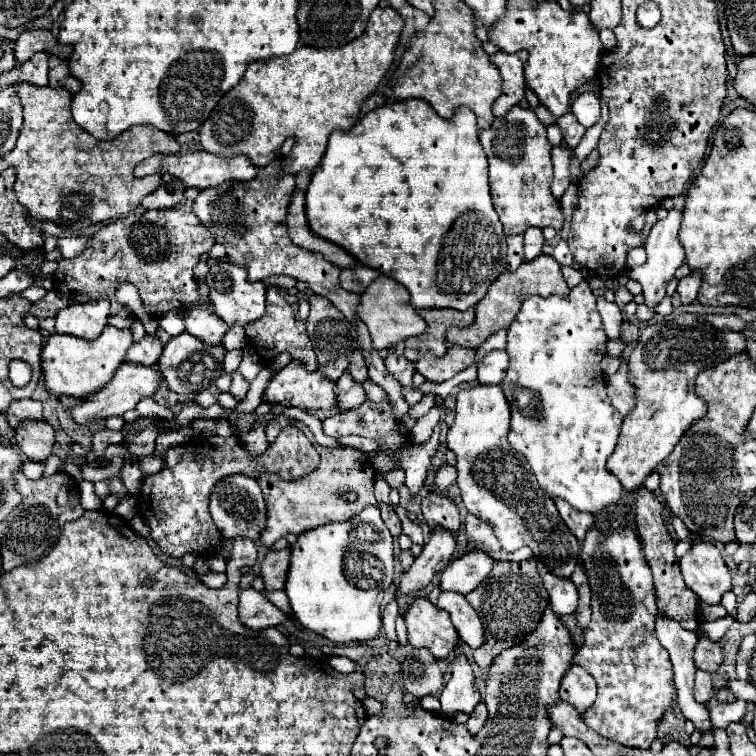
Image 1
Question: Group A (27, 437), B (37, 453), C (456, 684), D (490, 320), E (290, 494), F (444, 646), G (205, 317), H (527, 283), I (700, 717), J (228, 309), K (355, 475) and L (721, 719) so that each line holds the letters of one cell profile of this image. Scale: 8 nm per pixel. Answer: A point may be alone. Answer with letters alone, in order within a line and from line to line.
A B
C
D H
E K
F
G
I
J
L

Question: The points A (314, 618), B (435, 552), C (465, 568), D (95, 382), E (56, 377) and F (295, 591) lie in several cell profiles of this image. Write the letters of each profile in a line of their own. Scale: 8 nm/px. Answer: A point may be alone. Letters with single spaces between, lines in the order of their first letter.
A F
B
C
D E

